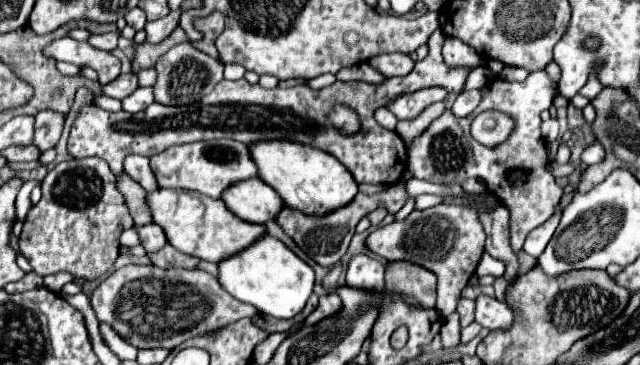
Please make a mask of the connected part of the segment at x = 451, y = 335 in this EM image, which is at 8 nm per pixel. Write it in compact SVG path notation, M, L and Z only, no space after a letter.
M452 313L444 319L444 325L440 329L440 339L442 339L444 349L452 349L452 347L460 345L460 323L458 323L456 313Z

